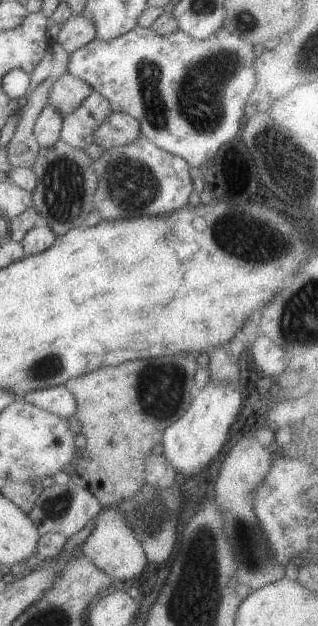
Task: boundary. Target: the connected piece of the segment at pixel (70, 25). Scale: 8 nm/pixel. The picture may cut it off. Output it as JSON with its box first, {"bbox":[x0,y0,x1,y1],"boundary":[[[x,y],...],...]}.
{"bbox":[56,16,95,53],"boundary":[[[69,16],[61,25],[56,42],[68,53],[83,47],[95,37],[95,27],[93,23],[87,21],[85,16]]]}

